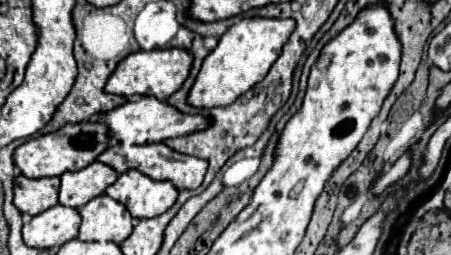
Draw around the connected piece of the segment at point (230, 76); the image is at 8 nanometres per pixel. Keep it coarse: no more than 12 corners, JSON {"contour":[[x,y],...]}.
{"contour":[[242,19],[220,37],[188,93],[232,105],[266,77],[292,19]]}

